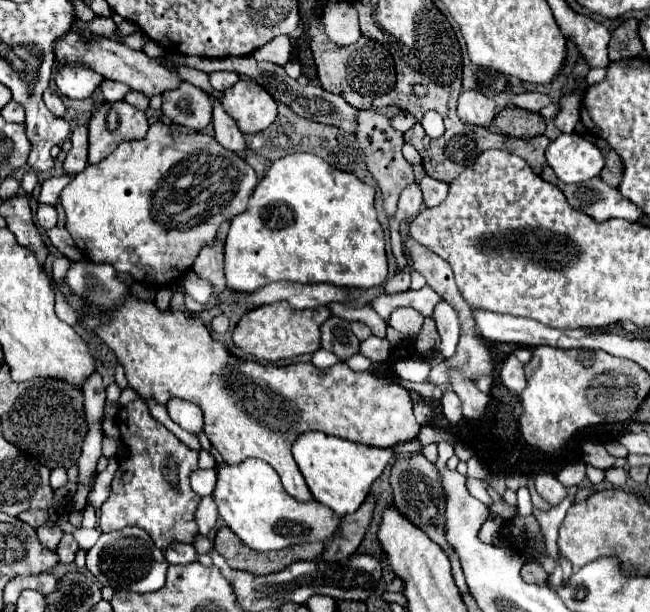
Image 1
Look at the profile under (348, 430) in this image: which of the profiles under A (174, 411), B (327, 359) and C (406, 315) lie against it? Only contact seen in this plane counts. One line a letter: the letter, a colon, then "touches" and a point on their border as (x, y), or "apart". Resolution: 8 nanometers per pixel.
A: touches (192, 403)
B: touches (321, 367)
C: apart

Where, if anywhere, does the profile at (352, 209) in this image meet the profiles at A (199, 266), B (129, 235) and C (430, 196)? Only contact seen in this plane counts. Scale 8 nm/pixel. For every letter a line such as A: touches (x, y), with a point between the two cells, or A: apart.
A: touches (223, 254)
B: touches (247, 202)
C: apart

